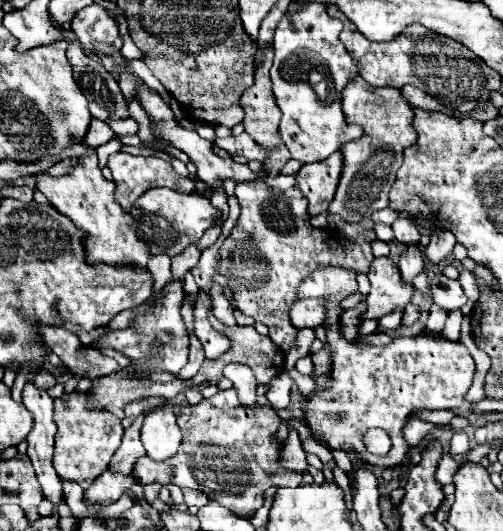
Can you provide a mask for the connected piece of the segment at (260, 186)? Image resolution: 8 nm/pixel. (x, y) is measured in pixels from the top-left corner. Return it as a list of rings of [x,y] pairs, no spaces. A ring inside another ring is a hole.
[[[263,179],[257,181],[241,181],[235,185],[235,195],[241,203],[241,217],[237,225],[233,227],[231,235],[221,243],[219,253],[221,261],[217,267],[217,273],[227,277],[227,285],[233,293],[233,307],[239,309],[243,315],[253,317],[255,321],[263,323],[269,327],[269,337],[273,343],[281,349],[289,349],[295,341],[297,329],[289,321],[289,309],[297,301],[297,287],[301,281],[327,265],[337,265],[345,269],[355,269],[357,273],[367,273],[369,265],[373,261],[373,251],[371,251],[371,241],[377,239],[373,229],[365,229],[357,235],[355,241],[349,241],[347,237],[339,235],[333,229],[317,229],[309,223],[307,215],[307,201],[297,187],[291,187],[287,191],[269,187]]]

